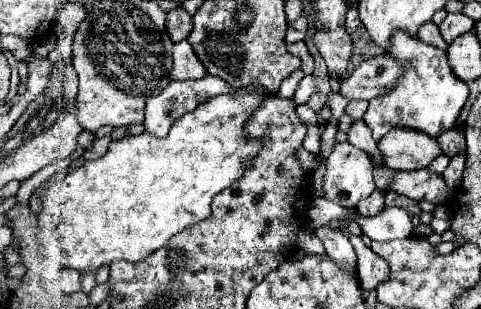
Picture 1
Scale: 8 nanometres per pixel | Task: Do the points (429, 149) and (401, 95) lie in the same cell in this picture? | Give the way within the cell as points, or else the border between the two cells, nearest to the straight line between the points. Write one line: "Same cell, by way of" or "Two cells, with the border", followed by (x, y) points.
Two cells, with the border (377, 143), (394, 128), (417, 130), (438, 139)

